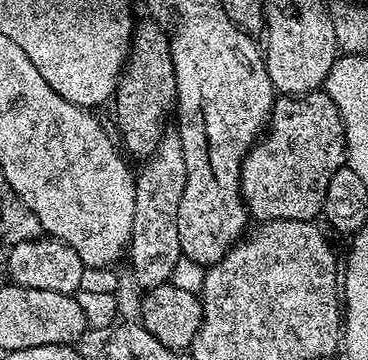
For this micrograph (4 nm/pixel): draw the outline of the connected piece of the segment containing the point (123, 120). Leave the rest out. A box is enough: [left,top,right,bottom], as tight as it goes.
[117,18,177,158]

